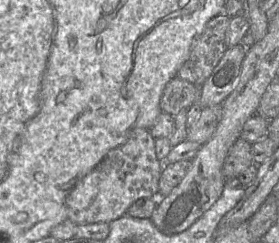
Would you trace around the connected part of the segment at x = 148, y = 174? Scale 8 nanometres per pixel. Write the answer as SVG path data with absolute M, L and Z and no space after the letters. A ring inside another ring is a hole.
M149 129L134 130L128 140L108 152L103 160L86 176L84 176L69 192L65 204L69 220L75 224L90 224L98 222L111 223L126 215L129 207L141 198L157 198L159 180L164 162L159 161L155 152L155 139Z

